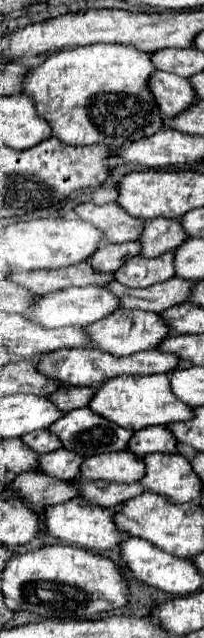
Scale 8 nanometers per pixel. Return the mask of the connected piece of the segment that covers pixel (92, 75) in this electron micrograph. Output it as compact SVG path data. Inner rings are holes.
M86 45L64 49L36 65L24 81L24 93L36 99L38 113L64 143L104 143L116 149L164 127L162 113L148 89L150 73L156 73L150 53L134 45Z

